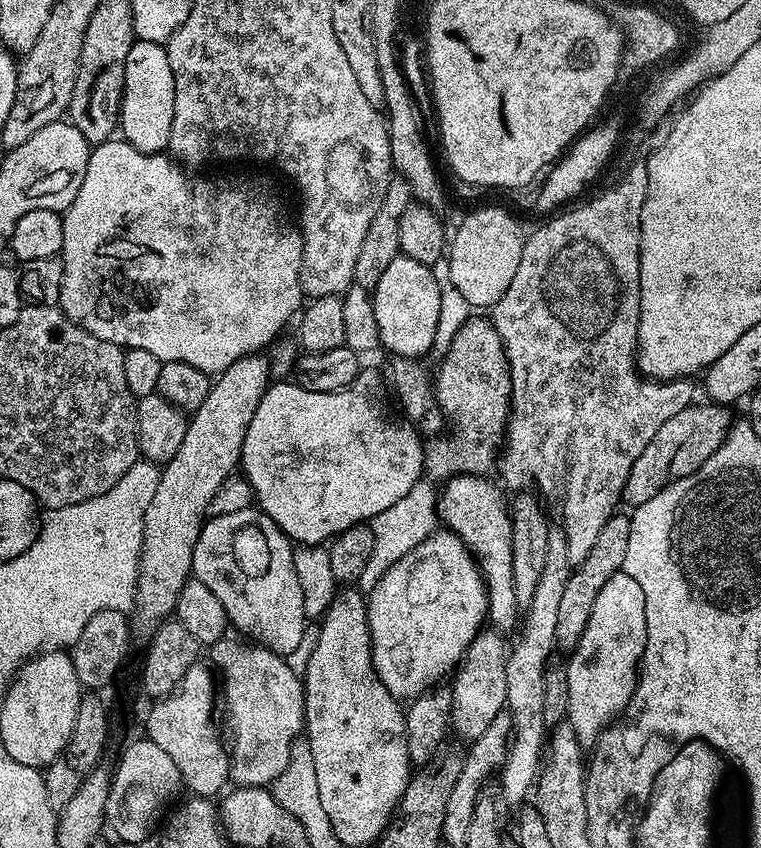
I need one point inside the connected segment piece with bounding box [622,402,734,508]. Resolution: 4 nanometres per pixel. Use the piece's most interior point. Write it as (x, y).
(679, 448)

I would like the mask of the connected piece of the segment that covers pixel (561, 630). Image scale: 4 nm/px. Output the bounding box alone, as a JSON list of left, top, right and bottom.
[555,514,630,650]

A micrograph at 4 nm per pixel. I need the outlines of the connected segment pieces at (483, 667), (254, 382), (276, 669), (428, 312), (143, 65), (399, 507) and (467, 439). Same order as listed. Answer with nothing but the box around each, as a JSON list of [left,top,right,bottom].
[[450,626,510,742],[134,354,270,630],[211,638,305,788],[371,254,441,358],[118,40,174,156],[358,479,438,590],[424,314,512,482]]

